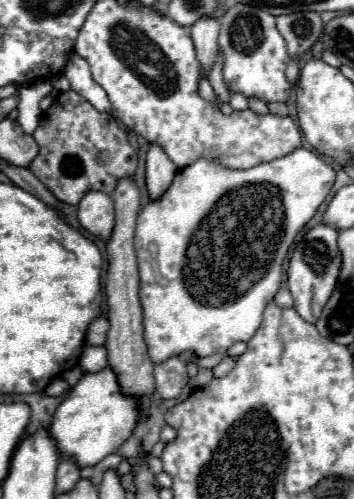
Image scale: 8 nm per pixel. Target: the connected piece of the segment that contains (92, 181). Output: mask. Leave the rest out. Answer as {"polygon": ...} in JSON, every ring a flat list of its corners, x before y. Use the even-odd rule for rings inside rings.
{"polygon":[[74,90,62,92,60,100,54,100,54,104,42,114,34,140,40,142,40,152,28,168,58,200,66,204,78,204,90,188,112,194,116,182,122,176,134,174,138,166,138,156,134,156,126,130,120,128,112,114,98,112]]}

